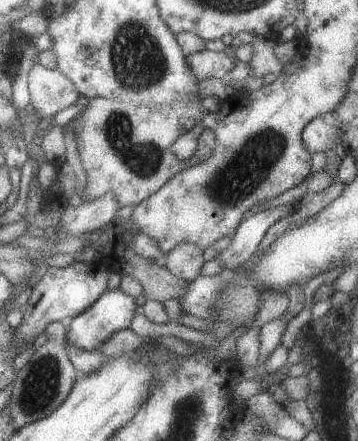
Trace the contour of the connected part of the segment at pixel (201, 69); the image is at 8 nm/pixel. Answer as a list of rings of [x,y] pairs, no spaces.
[[[204,50],[188,56],[186,61],[192,67],[198,81],[210,79],[211,77],[226,81],[227,76],[234,71],[238,60],[224,52],[224,50],[221,52]]]

